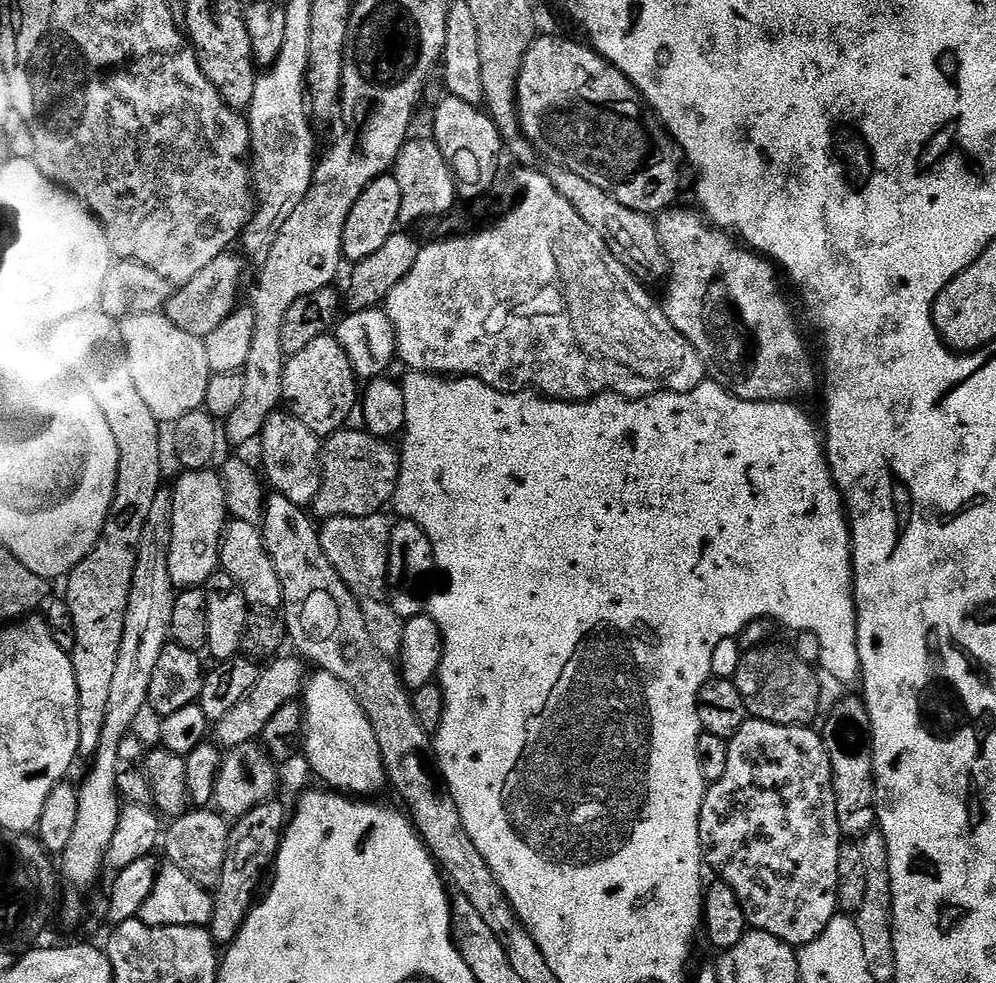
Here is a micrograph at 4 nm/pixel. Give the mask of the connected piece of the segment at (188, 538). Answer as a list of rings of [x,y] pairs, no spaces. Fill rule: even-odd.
[[[216,470],[203,472],[181,471],[172,494],[172,533],[168,547],[168,565],[170,578],[177,589],[199,588],[205,584],[220,568],[220,545],[224,538],[224,529],[230,523],[228,510],[228,489],[221,473]]]

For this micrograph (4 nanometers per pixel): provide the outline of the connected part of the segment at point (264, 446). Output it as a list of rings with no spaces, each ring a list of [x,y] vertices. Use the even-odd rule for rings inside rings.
[[[278,410],[266,422],[258,441],[258,447],[260,447],[260,456],[264,459],[265,473],[263,472],[263,475],[267,483],[290,502],[301,506],[311,505],[316,499],[324,477],[321,437],[314,435],[291,412]]]

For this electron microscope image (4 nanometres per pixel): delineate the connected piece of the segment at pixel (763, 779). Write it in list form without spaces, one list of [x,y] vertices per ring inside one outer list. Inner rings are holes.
[[[749,719],[728,741],[728,761],[726,762],[726,774],[722,778],[707,785],[700,811],[700,845],[704,851],[704,859],[707,867],[712,868],[719,876],[738,894],[738,902],[744,911],[744,917],[748,919],[749,925],[757,932],[774,934],[782,942],[791,944],[799,950],[804,945],[814,942],[826,926],[838,914],[838,858],[840,857],[840,846],[842,837],[838,826],[838,814],[836,813],[836,795],[834,794],[834,782],[832,781],[832,763],[828,748],[824,744],[823,735],[815,732],[812,726],[782,726],[771,724],[765,720]]]

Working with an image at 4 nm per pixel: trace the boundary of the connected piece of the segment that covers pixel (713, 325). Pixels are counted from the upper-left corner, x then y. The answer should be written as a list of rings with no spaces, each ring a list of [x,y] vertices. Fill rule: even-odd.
[[[673,206],[661,213],[658,216],[658,227],[660,229],[660,241],[662,242],[662,246],[664,247],[664,253],[668,256],[668,275],[666,277],[666,285],[668,284],[668,289],[665,290],[664,296],[662,295],[662,307],[664,309],[664,313],[666,314],[666,318],[670,318],[670,322],[674,322],[674,330],[678,330],[678,334],[682,334],[685,338],[687,338],[691,344],[694,346],[694,350],[698,350],[698,354],[701,358],[705,360],[710,365],[711,371],[712,368],[716,372],[720,372],[717,376],[714,376],[715,383],[721,384],[723,388],[726,389],[727,392],[734,393],[738,398],[742,398],[743,400],[753,400],[754,402],[766,402],[767,400],[779,400],[781,402],[788,402],[791,401],[793,398],[792,396],[804,396],[807,394],[808,391],[811,390],[812,387],[817,387],[818,384],[818,364],[812,361],[812,352],[808,349],[808,344],[804,341],[804,336],[800,333],[800,328],[796,325],[796,316],[792,313],[792,304],[790,301],[784,297],[784,288],[780,285],[781,277],[778,275],[778,268],[773,261],[763,257],[758,252],[753,252],[751,248],[745,246],[743,243],[737,242],[729,233],[713,226],[699,211],[693,210],[691,212],[688,208],[680,208],[681,206]]]

